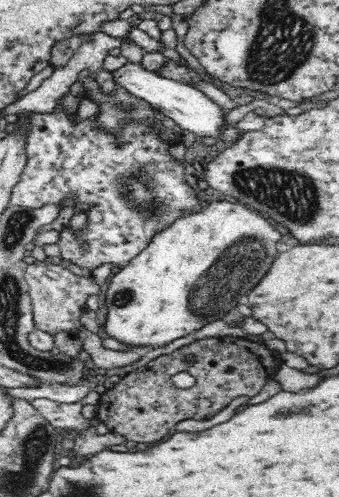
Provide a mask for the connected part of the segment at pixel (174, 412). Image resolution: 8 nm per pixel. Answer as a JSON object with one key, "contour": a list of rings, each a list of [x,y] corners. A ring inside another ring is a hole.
{"contour":[[[215,336],[195,340],[193,343],[183,346],[172,353],[161,355],[147,362],[145,366],[139,367],[125,376],[121,377],[118,383],[103,392],[96,404],[94,415],[101,422],[105,423],[113,433],[118,433],[129,441],[135,443],[158,443],[166,439],[174,430],[175,424],[183,419],[207,419],[223,408],[227,407],[233,399],[247,395],[257,395],[264,385],[274,379],[275,369],[282,363],[279,352],[265,351],[260,343],[248,340],[246,337],[238,336]],[[195,357],[195,363],[186,363],[188,358]],[[181,371],[188,371],[196,379],[196,383],[186,389],[177,388],[171,377]]]}

